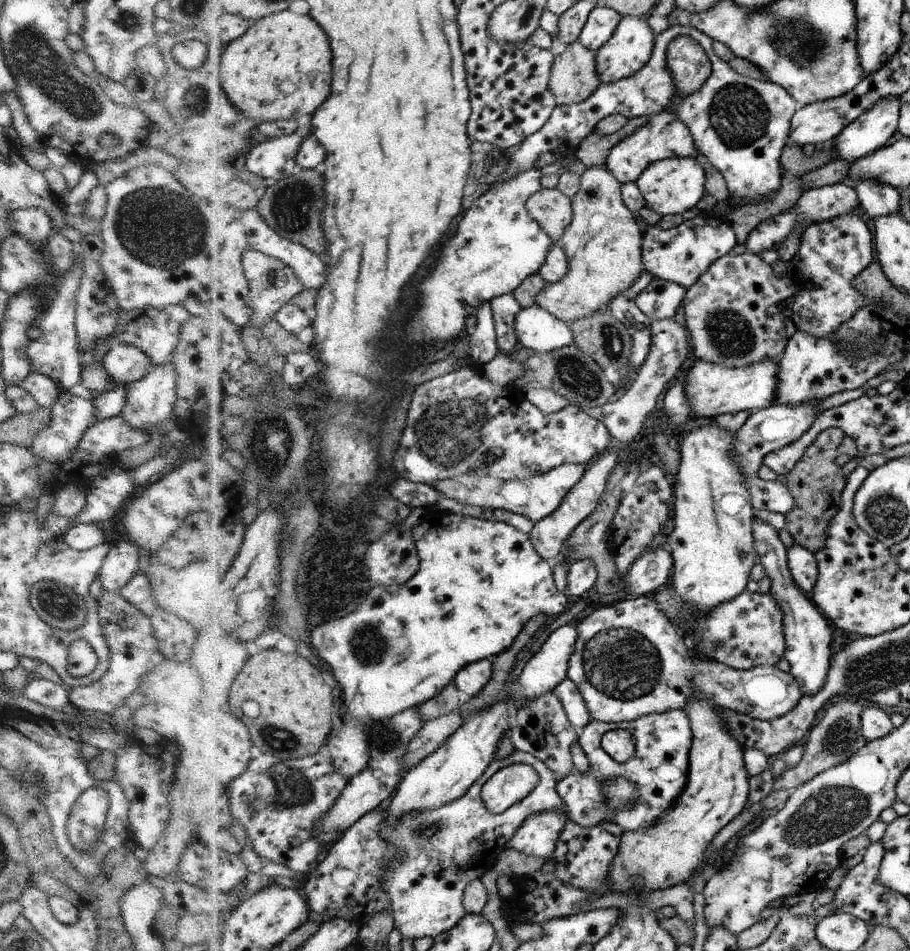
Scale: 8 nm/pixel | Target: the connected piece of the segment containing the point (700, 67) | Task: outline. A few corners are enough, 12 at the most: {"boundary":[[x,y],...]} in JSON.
{"boundary":[[687,35],[670,42],[667,60],[682,99],[712,74],[702,46]]}

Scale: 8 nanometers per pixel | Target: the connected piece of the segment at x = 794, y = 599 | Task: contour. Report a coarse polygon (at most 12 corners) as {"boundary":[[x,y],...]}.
{"boundary":[[776,528],[753,540],[784,614],[784,658],[802,694],[822,691],[834,627],[794,583]]}

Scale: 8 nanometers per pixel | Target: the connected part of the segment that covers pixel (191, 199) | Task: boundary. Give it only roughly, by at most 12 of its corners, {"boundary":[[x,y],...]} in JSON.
{"boundary":[[162,166],[106,186],[119,309],[252,327],[252,249],[306,289],[326,260]]}

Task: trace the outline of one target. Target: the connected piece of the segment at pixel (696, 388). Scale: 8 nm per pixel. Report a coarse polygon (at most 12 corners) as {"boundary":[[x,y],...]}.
{"boundary":[[779,358],[686,373],[693,418],[774,405]]}

